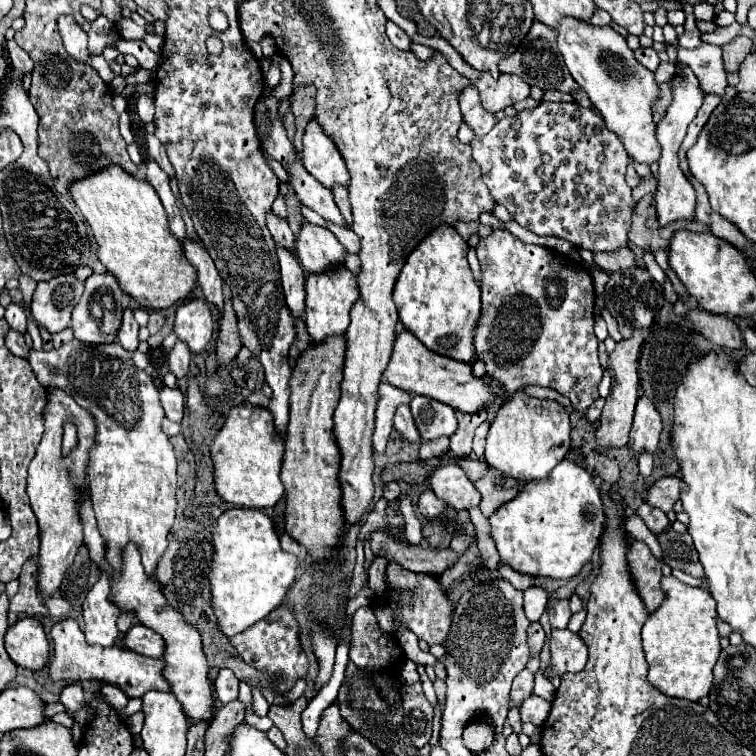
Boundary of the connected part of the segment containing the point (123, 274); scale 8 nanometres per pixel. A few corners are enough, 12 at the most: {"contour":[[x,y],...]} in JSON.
{"contour":[[109,166],[69,192],[101,264],[141,308],[195,268],[149,182]]}

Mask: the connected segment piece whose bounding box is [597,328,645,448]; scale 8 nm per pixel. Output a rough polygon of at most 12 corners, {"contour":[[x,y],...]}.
{"contour":[[643,330],[617,342],[597,440],[627,444],[639,398]]}

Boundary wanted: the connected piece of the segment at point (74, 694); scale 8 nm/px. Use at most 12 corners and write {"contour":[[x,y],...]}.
{"contour":[[67,686],[61,704],[67,714],[79,712],[83,702],[81,686]]}

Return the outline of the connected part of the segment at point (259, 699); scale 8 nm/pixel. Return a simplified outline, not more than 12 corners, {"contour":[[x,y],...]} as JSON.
{"contour":[[253,690],[253,710],[267,716],[269,702],[259,690]]}

